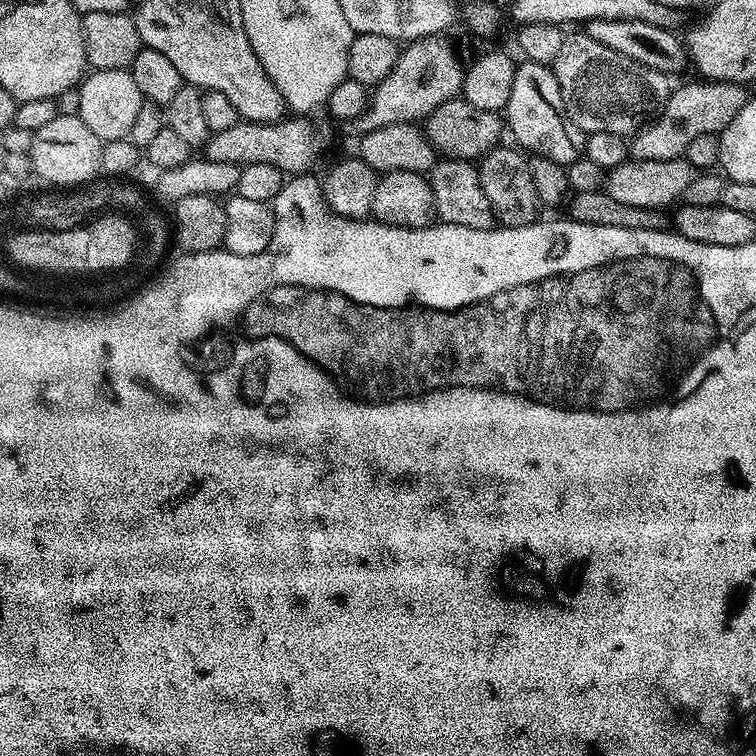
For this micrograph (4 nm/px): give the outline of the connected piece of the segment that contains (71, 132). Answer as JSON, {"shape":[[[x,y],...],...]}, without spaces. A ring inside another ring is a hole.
{"shape":[[[57,116],[46,126],[34,132],[32,137],[32,167],[48,186],[75,186],[97,179],[100,172],[100,150],[102,142],[82,122],[79,116]]]}

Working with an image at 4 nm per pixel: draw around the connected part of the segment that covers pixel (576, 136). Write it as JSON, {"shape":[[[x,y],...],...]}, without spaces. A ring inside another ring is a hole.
{"shape":[[[524,62],[517,67],[514,87],[510,89],[510,102],[506,109],[506,128],[510,136],[512,132],[513,138],[517,140],[515,143],[532,156],[550,158],[550,162],[558,162],[565,166],[584,156],[586,133],[568,117],[568,111],[562,102],[562,90],[558,86],[558,78],[547,64]]]}

